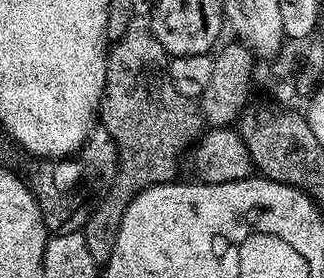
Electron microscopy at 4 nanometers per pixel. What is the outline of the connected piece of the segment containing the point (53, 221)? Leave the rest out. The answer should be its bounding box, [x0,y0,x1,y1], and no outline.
[30,126,118,235]

